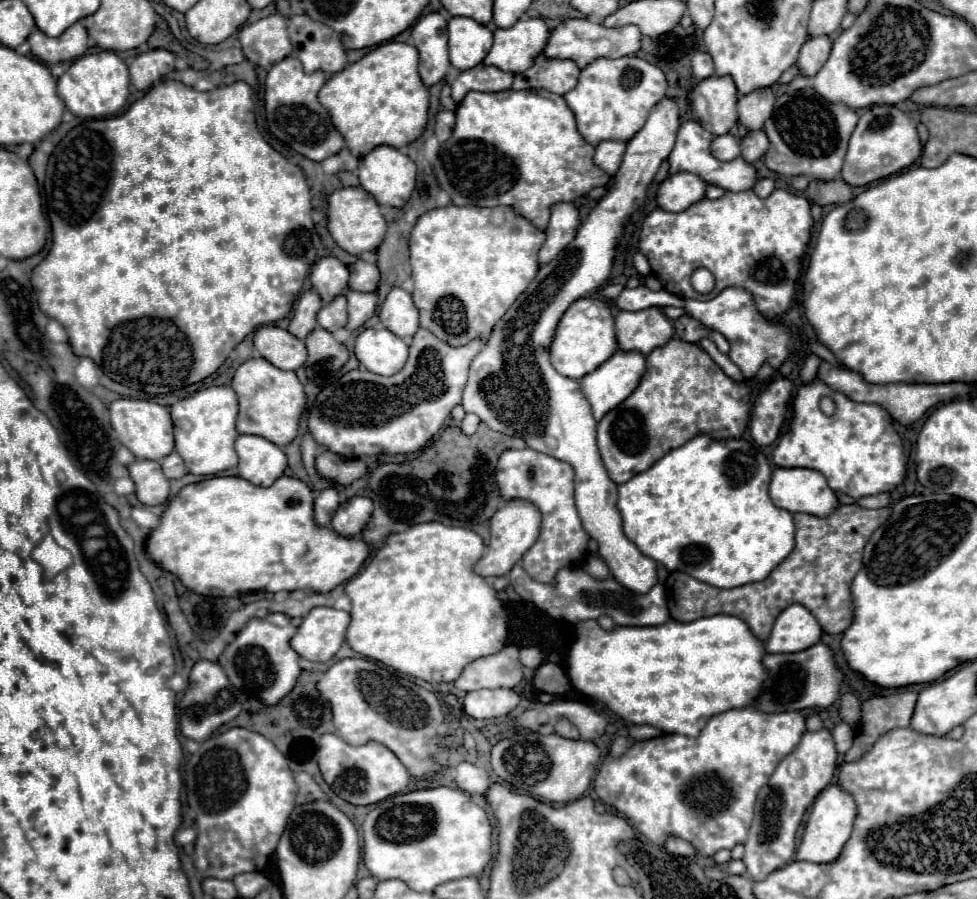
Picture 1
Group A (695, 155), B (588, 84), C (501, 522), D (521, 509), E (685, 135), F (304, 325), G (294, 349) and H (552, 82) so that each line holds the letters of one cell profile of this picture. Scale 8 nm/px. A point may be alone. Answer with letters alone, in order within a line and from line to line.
A E
B
C D
F
G
H

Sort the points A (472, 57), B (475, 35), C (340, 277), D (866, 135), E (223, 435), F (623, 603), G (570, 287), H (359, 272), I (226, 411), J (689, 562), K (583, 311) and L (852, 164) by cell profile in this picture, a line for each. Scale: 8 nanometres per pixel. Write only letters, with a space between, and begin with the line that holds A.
A B
C
D L
E I
F
G
H
J
K

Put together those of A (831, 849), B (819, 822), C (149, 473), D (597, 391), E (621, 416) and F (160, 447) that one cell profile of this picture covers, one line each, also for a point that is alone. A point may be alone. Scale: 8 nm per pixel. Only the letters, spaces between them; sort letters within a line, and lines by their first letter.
A B
C
D
E
F

